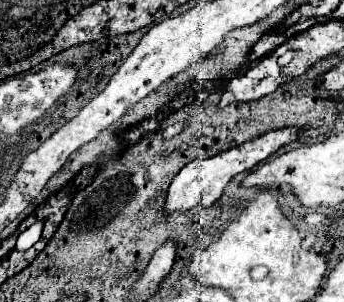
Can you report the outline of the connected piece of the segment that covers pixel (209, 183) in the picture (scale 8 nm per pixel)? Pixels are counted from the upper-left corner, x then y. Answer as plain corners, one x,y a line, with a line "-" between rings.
283,127
283,129
275,129
275,131
267,131
239,147
233,147
231,151
223,151
215,157
209,157
209,159
203,159
203,161
191,161
187,163
179,173
177,177
173,179
169,191
167,191
167,201
165,201
165,209
163,209
163,215
171,215
171,213
185,213
185,211
191,211
193,207
197,207
199,203
203,203
203,207
211,207
215,205
221,195
223,195
223,189
227,187
227,183
239,175
241,171
247,171
251,167
255,167
257,163
265,161
267,157
271,157
273,153
277,153
283,145
287,143
293,143
297,141
301,135
301,127

